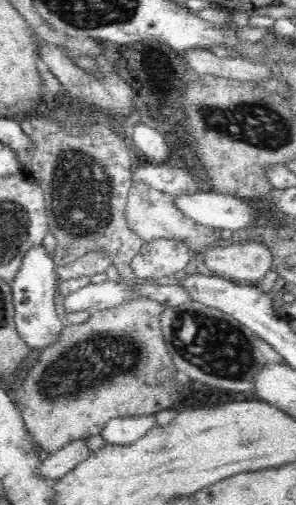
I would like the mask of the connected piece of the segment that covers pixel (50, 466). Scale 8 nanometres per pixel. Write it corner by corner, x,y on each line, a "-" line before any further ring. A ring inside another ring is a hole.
87,439
71,441
63,448
47,454
43,466
39,468
39,473
43,473
45,477
62,478
65,473
73,470
89,456
91,456
91,448
87,446

